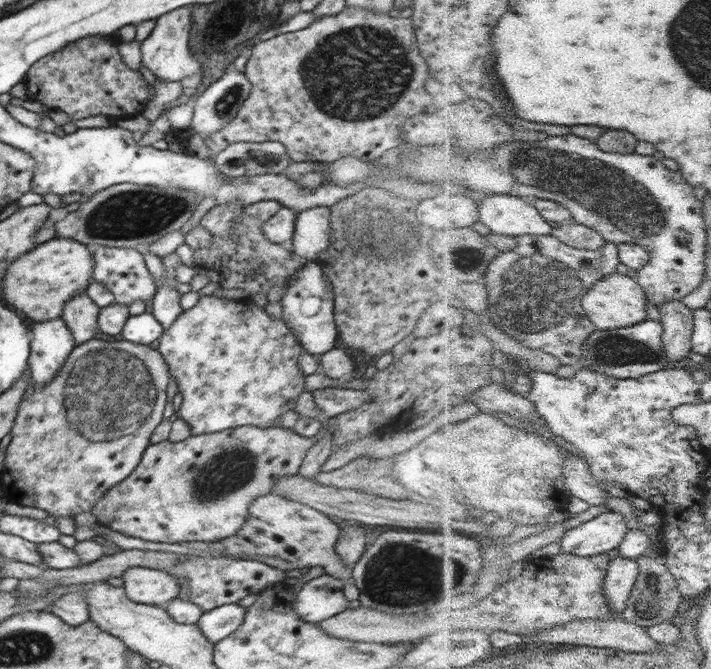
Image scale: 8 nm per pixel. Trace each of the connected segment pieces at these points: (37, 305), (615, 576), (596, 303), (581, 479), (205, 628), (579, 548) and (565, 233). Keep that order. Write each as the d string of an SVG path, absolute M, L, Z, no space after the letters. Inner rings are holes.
M53 238L37 245L6 270L2 292L10 307L22 310L34 321L54 320L61 316L64 305L93 281L92 247L71 238Z
M618 556L610 566L608 577L606 577L606 596L610 600L610 606L618 618L628 607L632 593L640 579L641 567L638 560Z
M614 273L598 281L598 284L586 295L583 305L594 324L600 330L626 328L648 320L648 301L645 287L626 274Z
M569 454L565 464L566 484L572 489L575 496L587 501L590 505L606 504L606 496L610 494L596 480L591 464L587 457Z
M238 603L223 605L206 611L197 623L204 636L212 643L230 636L243 623L246 608Z
M607 511L569 530L560 544L562 552L581 556L606 554L620 548L629 534L628 522L622 514Z
M565 222L556 227L552 234L561 238L567 245L580 249L600 250L607 245L606 237L595 228L578 222Z

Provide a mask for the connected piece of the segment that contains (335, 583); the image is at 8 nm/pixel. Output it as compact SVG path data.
M328 573L314 579L314 581L303 583L298 587L298 600L294 600L294 611L298 612L298 616L302 620L312 623L322 622L344 612L351 604L344 596L344 584L345 580L338 580Z

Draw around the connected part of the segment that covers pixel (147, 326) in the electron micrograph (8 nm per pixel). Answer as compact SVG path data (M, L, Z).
M145 312L130 315L120 334L126 341L149 345L163 336L164 328L152 313Z

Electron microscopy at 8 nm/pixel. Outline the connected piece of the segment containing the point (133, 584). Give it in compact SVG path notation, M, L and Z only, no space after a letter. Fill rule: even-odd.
M134 567L122 575L126 597L137 604L166 606L179 596L179 582L166 570Z

